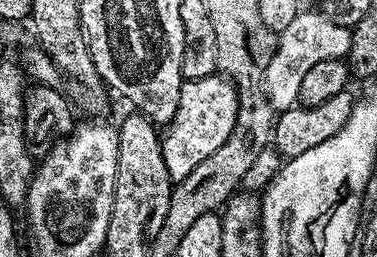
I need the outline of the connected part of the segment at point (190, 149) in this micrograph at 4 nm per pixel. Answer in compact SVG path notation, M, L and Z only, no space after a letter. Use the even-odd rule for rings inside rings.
M221 74L183 83L180 90L180 106L161 133L164 166L168 166L171 181L188 178L188 174L192 174L192 170L196 170L196 166L200 166L200 162L208 158L208 154L220 150L220 146L228 142L232 126L236 126L237 109L238 91L229 79Z

